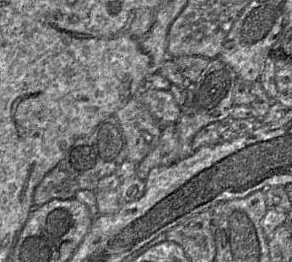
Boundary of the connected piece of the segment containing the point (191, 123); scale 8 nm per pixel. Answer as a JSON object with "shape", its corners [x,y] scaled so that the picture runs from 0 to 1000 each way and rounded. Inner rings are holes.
{"shape":[[[747,218],[719,229],[709,256],[692,271],[668,313],[654,313],[651,336],[640,336],[640,378],[630,393],[620,443],[603,462],[603,508],[610,531],[606,611],[630,607],[654,592],[658,534],[671,508],[695,485],[729,466],[774,466],[788,454],[788,424],[801,405],[801,336],[812,309],[812,286],[801,267],[767,240]]]}

